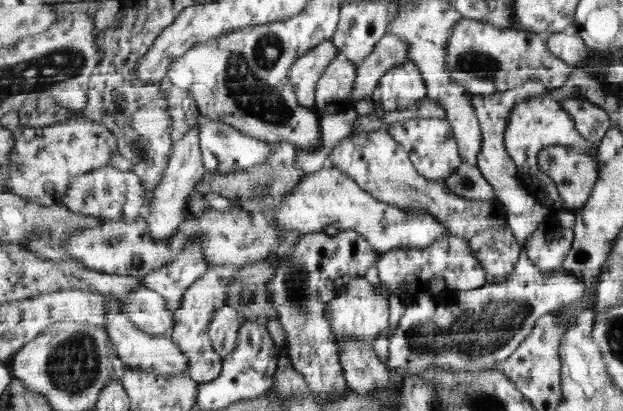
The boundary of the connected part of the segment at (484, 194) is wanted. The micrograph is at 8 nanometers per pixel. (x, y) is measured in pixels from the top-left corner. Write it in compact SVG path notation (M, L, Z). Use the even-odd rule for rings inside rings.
M463 161L454 175L447 177L445 183L455 195L463 196L476 202L497 202L499 193L491 186L491 181L483 176L478 164Z

